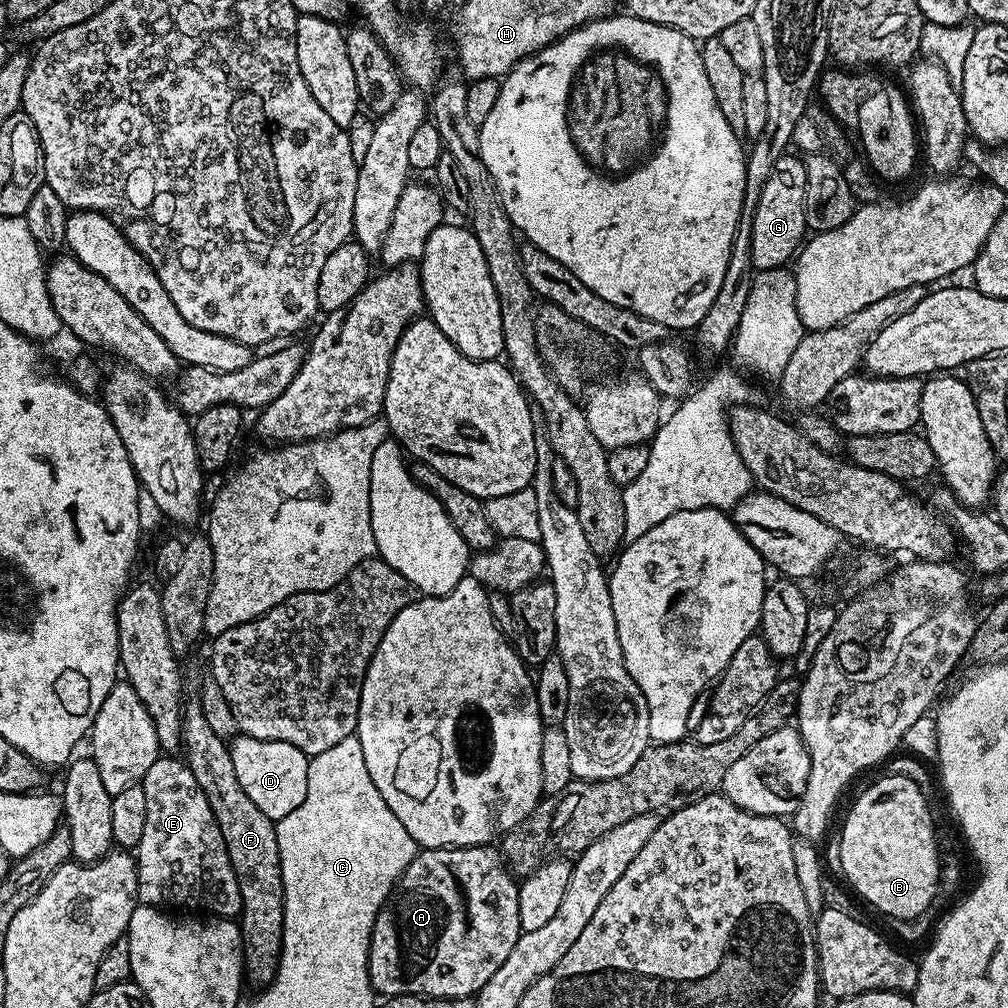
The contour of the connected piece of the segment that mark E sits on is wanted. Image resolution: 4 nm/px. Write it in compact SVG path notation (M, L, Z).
M161 755L154 762L154 766L150 766L150 770L146 770L142 787L146 794L146 827L142 829L142 842L134 849L136 858L136 895L139 903L144 906L168 906L164 904L173 904L176 910L200 910L196 908L205 908L205 913L211 914L216 918L236 918L240 915L240 891L238 890L238 882L234 870L230 866L230 858L226 854L226 842L222 842L222 830L218 830L218 822L214 818L214 810L210 810L210 802L206 802L206 794L202 794L202 790L198 786L198 782L194 778L194 774L189 770L187 763L183 759L177 760L171 755Z

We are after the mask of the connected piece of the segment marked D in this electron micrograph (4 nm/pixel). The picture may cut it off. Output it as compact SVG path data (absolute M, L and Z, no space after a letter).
M240 734L231 741L230 751L234 774L238 774L238 786L246 790L246 798L250 798L250 802L254 802L254 806L258 806L258 810L262 810L266 818L278 822L286 818L286 814L302 806L306 798L310 758L305 752L298 750L298 746L290 746L290 742L259 740Z

